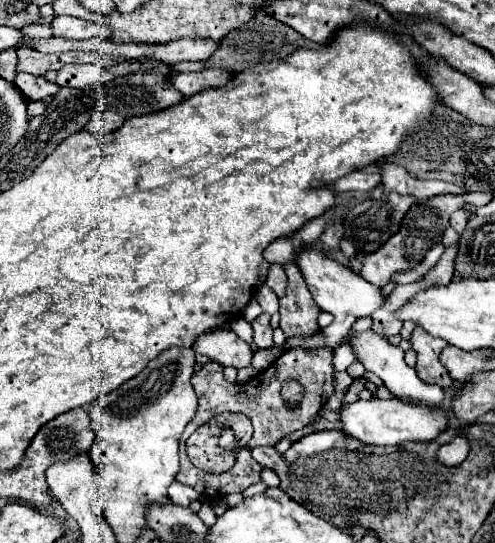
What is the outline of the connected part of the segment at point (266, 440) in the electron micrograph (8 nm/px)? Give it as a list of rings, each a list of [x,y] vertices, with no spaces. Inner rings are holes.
[[[289,349],[285,351],[269,369],[257,373],[251,381],[247,383],[229,383],[223,377],[223,367],[219,367],[217,363],[209,361],[203,365],[201,371],[193,373],[191,377],[191,385],[197,393],[197,401],[199,401],[199,409],[197,409],[197,417],[195,421],[191,421],[181,437],[181,445],[185,447],[187,437],[201,425],[205,425],[209,419],[213,419],[215,415],[221,415],[225,411],[233,411],[233,413],[243,413],[245,417],[251,419],[253,423],[253,447],[259,445],[277,445],[279,439],[289,437],[293,431],[303,429],[311,417],[325,405],[325,401],[333,395],[333,351],[331,349]],[[287,379],[297,379],[301,381],[301,385],[305,387],[305,401],[301,407],[289,411],[287,407],[283,407],[281,403],[281,385]]]

